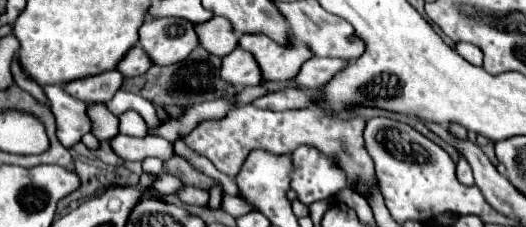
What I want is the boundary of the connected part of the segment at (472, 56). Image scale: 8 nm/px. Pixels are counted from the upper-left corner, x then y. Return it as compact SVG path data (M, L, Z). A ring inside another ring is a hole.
M459 42L455 50L457 50L467 62L477 64L477 66L483 64L483 54L481 54L481 50L479 50L477 46L473 46L473 44L465 44L465 42Z

